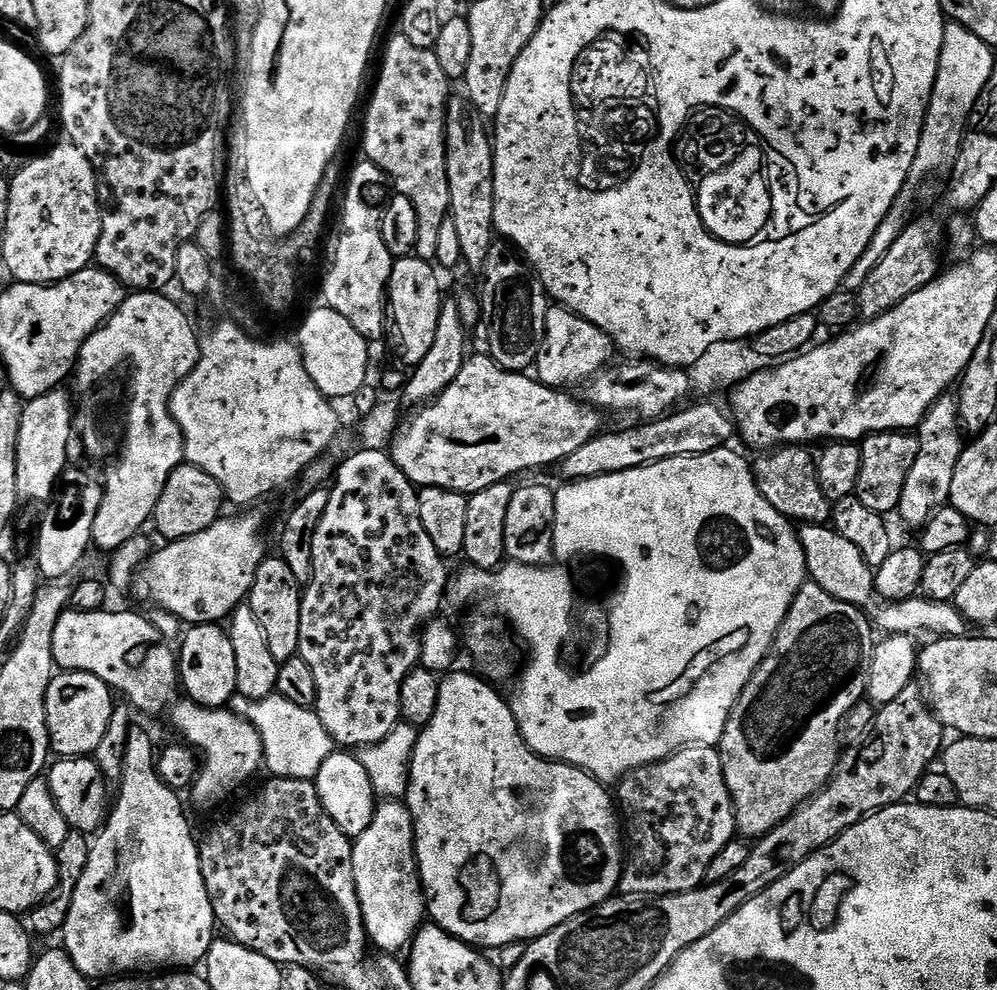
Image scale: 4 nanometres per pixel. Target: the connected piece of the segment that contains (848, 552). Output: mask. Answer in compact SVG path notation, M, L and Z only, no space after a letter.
M806 524L799 529L802 550L806 554L806 566L811 583L822 586L826 594L834 594L847 604L865 606L877 599L876 577L872 569L853 549L847 538L842 538L828 524Z

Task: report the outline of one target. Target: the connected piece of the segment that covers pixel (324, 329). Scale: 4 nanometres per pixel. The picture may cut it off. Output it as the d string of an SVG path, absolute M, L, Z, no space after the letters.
M319 306L300 324L300 340L298 347L300 356L304 359L306 370L318 386L318 390L333 402L346 401L352 398L358 389L369 383L368 376L368 348L369 341L364 339L342 314L338 314L333 308Z

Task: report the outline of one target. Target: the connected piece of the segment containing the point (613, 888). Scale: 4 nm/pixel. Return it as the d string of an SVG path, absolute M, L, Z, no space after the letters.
M453 670L439 677L436 709L428 724L419 729L416 749L412 751L406 803L414 821L416 868L420 871L420 885L424 887L426 912L430 920L432 916L431 923L474 948L487 950L537 940L562 922L598 907L603 900L613 896L619 889L622 871L622 828L618 823L618 808L614 803L613 793L611 796L608 793L611 791L605 785L581 768L560 764L556 760L544 760L538 754L534 754L520 736L511 703L505 697L503 700L496 693L499 691L487 680L471 671L468 672Z

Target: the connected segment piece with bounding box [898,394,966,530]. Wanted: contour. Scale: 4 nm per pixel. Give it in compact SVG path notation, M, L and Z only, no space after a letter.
M952 394L939 396L934 406L926 410L920 427L915 429L914 435L920 443L918 458L914 458L914 466L910 466L906 486L902 486L898 516L901 516L913 530L919 530L937 510L948 504L950 485L954 478L954 466L958 466L958 458L966 443L960 426L956 396Z

